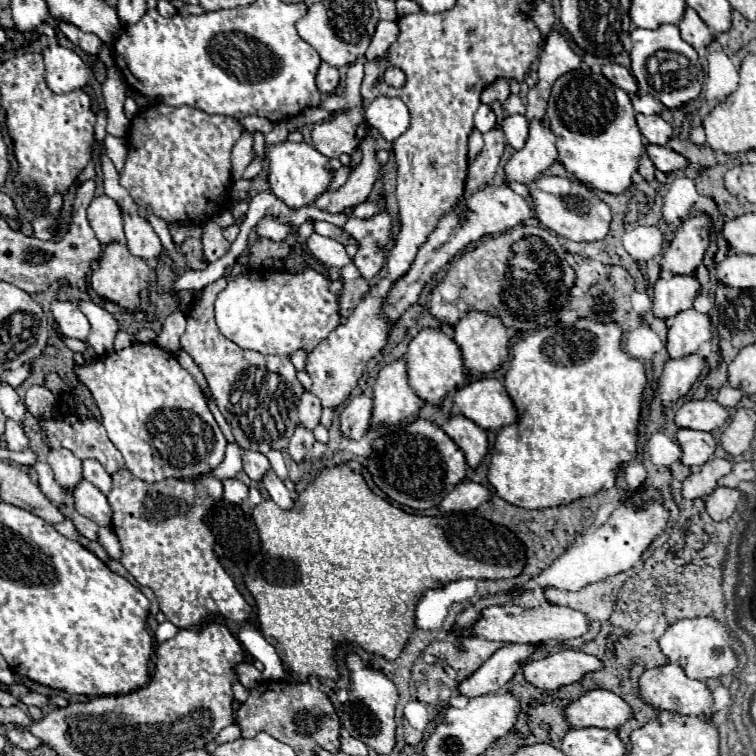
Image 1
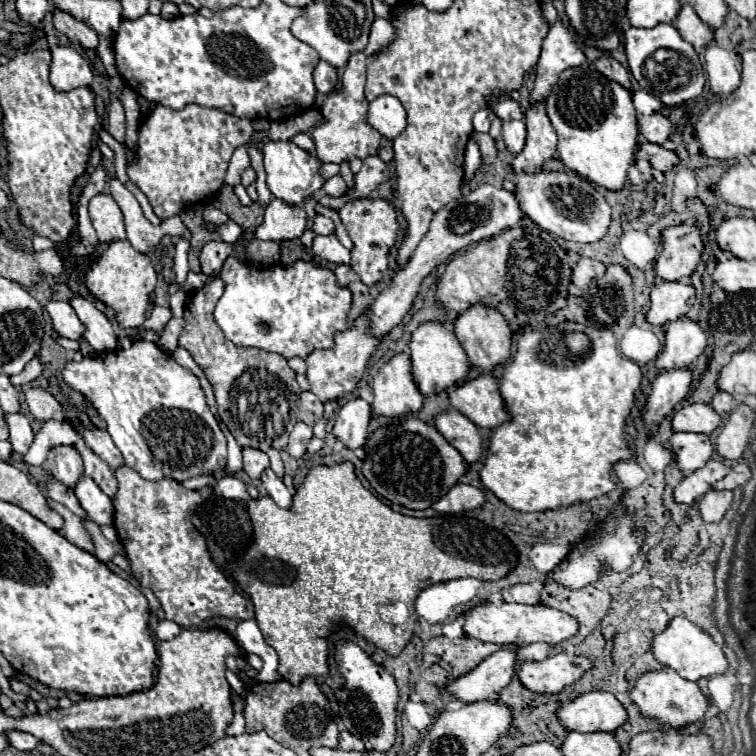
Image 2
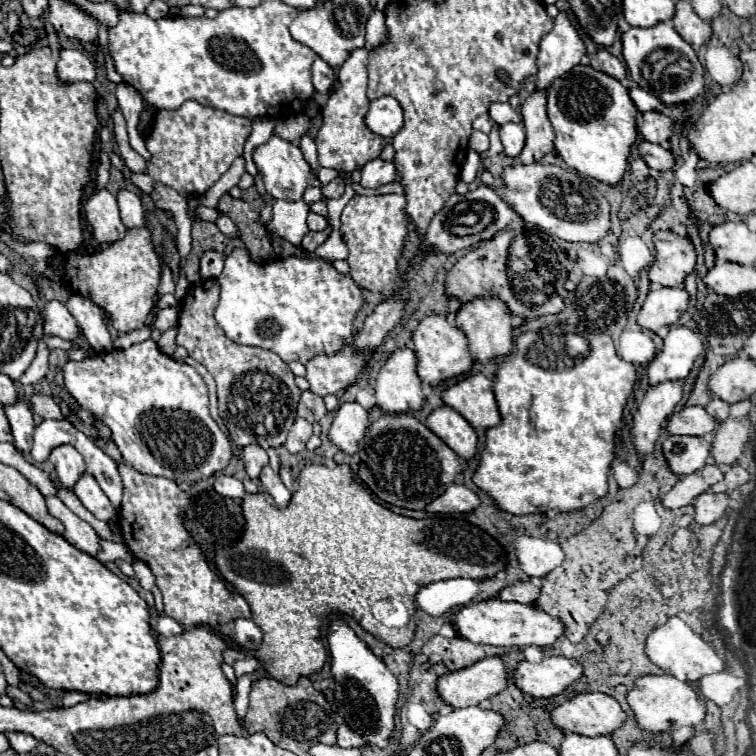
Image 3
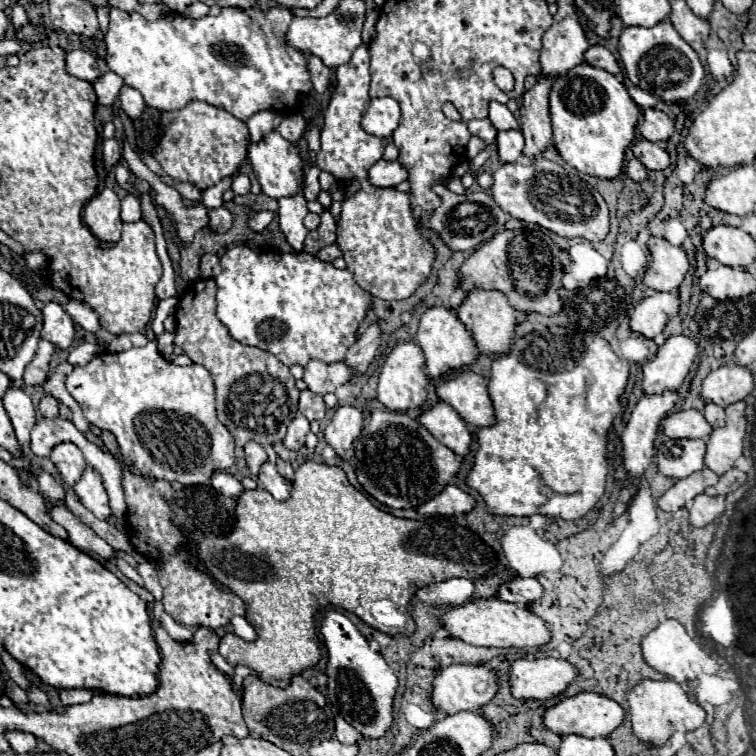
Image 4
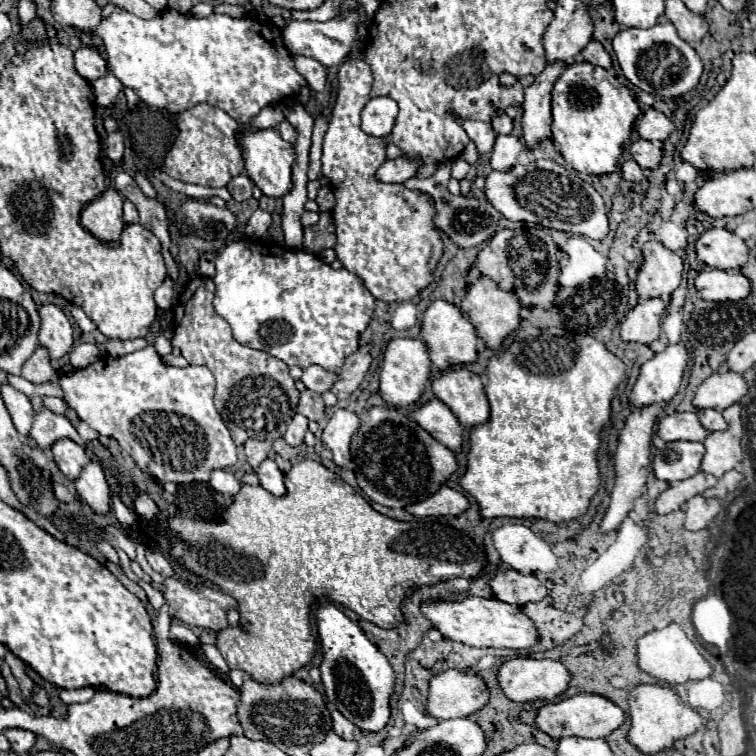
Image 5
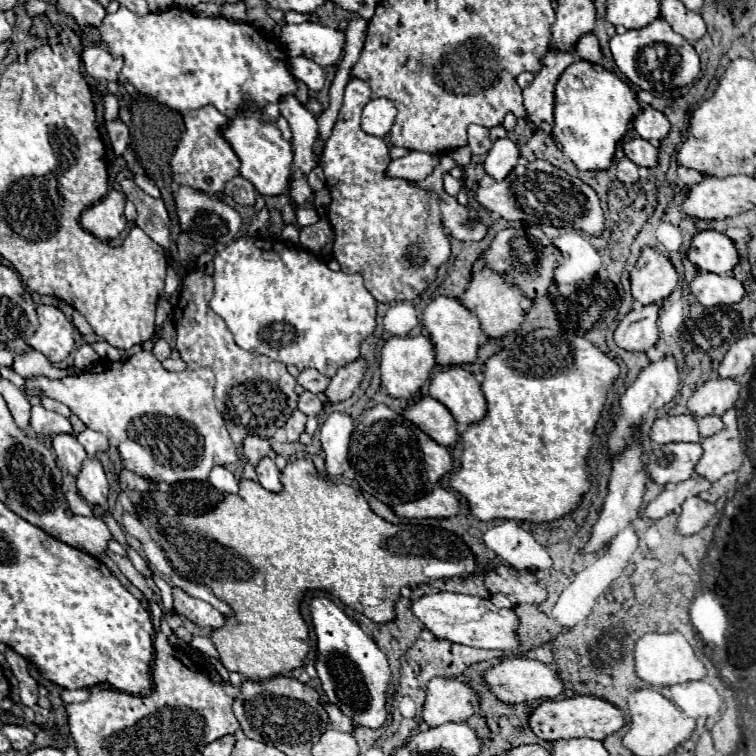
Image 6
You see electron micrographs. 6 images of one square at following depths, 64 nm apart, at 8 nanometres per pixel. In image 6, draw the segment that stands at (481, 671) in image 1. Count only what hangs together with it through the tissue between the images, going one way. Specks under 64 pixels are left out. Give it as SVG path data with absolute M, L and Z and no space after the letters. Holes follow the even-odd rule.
M432 678L426 690L422 720L430 728L446 722L466 722L478 708L478 696L452 678Z

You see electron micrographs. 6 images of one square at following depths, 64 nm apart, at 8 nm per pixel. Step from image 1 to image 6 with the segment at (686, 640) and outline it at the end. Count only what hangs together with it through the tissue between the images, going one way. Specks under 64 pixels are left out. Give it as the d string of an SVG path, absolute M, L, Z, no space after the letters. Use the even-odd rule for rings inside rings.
M680 632L672 634L644 634L636 642L636 676L650 686L674 686L690 680L702 680L706 676L706 668L694 656L692 646Z

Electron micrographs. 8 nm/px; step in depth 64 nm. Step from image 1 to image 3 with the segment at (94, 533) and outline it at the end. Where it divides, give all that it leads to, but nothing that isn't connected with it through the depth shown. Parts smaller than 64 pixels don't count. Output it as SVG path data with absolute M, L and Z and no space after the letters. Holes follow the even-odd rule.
M100 540L102 542L102 552L96 556L102 564L106 564L106 562L114 562L114 560L126 560L126 562L130 562L130 564L134 564L134 556L132 556L132 552L128 550L128 546L126 544L112 544L112 542L108 542L108 540Z

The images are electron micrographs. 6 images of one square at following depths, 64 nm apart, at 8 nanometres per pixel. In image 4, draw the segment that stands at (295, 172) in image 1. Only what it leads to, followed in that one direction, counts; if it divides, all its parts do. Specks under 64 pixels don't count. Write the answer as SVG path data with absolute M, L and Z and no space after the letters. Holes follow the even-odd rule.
M278 132L266 134L260 142L250 142L248 144L248 162L262 186L262 192L270 198L284 198L284 196L294 196L304 182L304 160L300 158L300 152L294 144L284 140Z

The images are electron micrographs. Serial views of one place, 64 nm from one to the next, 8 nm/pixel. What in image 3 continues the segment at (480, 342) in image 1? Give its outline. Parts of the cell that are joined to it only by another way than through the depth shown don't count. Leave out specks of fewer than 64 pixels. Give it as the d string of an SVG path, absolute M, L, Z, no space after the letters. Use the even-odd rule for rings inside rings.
M480 296L480 298L474 298L466 304L462 304L462 308L456 314L456 324L468 336L472 356L480 362L488 362L496 356L510 354L510 350L512 350L512 318L514 316L510 314L508 306L500 298Z

